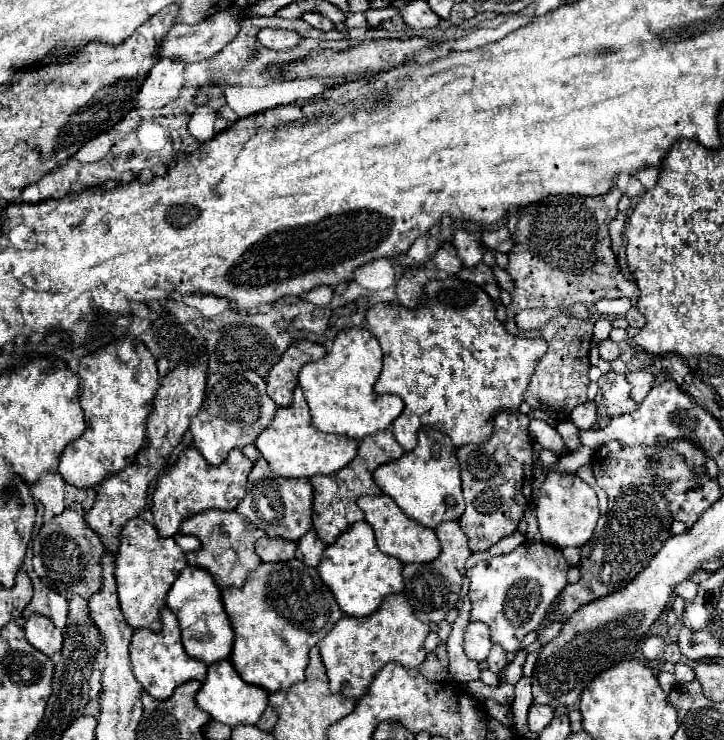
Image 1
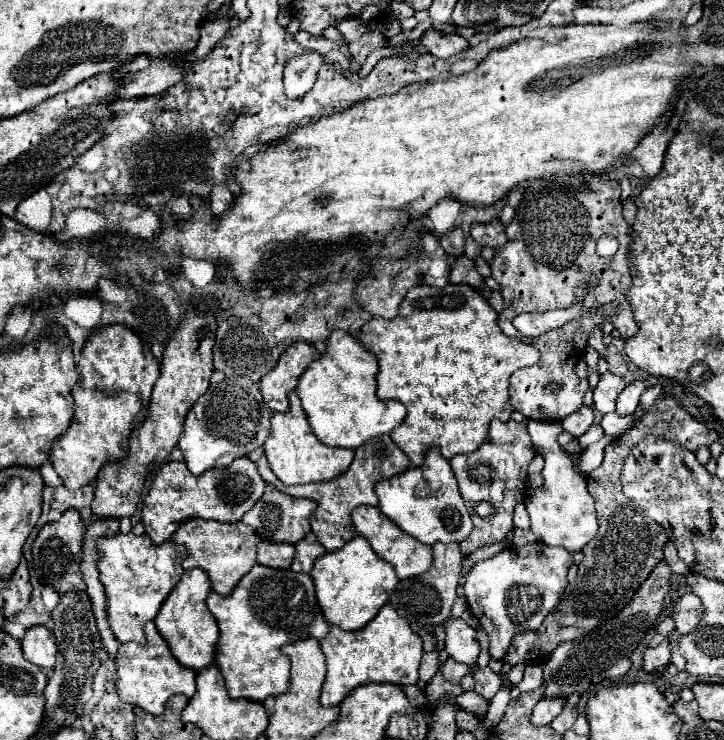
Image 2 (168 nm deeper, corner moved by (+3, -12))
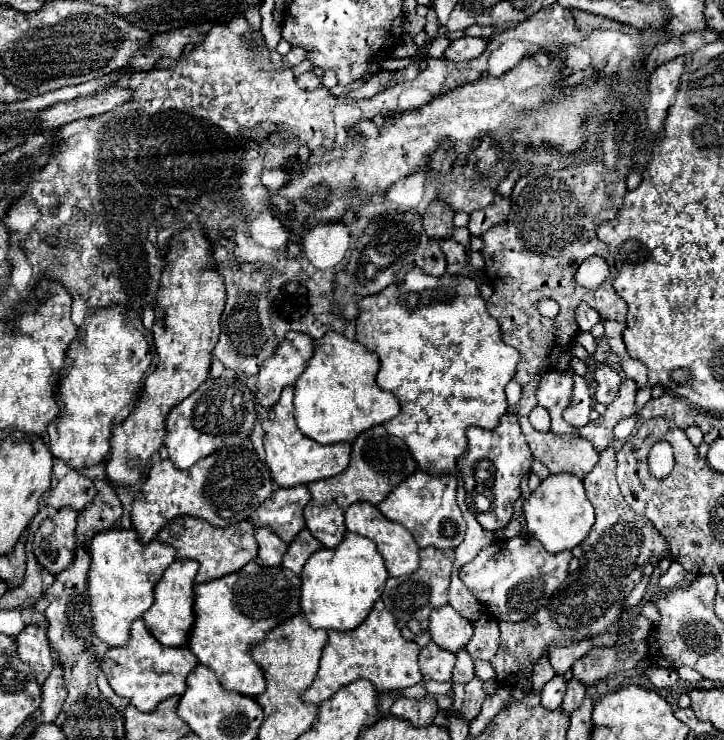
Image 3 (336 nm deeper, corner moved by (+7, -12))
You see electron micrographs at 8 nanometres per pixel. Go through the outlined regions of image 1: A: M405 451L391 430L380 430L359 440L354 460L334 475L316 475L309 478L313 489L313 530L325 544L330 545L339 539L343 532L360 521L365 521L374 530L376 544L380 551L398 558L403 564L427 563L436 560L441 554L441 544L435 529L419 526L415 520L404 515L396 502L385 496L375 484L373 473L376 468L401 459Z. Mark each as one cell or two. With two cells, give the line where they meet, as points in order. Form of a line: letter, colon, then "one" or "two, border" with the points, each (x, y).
A: two, border (382, 493), (379, 495), (360, 495), (355, 500), (365, 520)

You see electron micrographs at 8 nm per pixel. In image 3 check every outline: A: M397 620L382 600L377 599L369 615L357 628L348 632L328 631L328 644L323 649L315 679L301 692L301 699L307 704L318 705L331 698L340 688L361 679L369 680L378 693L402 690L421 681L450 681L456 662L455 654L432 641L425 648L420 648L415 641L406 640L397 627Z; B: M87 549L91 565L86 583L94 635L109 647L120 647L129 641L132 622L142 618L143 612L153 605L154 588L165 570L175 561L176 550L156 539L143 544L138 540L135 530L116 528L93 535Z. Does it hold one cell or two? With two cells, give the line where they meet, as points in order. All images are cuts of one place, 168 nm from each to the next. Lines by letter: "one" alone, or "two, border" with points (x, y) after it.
A: two, border (421, 648), (417, 656), (417, 665), (423, 680)
B: one

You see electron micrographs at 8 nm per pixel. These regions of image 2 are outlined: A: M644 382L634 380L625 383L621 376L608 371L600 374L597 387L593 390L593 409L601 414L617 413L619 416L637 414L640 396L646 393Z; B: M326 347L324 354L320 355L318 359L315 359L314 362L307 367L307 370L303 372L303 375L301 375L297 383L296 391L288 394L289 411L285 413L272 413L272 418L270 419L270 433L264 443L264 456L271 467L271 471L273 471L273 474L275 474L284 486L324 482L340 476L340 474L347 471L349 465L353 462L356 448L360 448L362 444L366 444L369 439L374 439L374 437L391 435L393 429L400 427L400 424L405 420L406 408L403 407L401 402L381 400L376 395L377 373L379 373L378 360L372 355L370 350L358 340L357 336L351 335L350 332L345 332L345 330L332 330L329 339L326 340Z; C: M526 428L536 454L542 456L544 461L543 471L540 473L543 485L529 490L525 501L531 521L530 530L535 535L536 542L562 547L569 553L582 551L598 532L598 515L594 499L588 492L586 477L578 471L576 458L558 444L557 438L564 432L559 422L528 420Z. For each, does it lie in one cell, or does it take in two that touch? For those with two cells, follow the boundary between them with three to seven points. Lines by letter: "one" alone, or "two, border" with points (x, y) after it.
A: two, border (627, 385), (616, 396), (616, 412)
B: two, border (296, 391), (302, 410), (314, 435), (327, 445), (348, 447), (354, 451)
C: one

